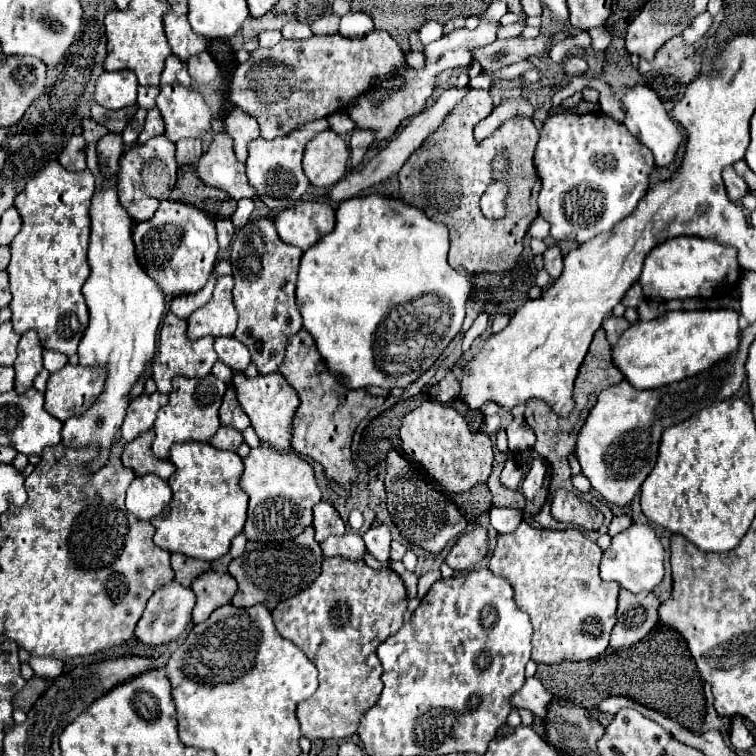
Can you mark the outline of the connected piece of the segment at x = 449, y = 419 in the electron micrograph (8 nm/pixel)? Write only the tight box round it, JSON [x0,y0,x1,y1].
[399,400,493,494]

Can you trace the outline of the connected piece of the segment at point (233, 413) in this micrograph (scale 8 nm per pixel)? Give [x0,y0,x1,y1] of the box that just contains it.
[219,384,251,430]

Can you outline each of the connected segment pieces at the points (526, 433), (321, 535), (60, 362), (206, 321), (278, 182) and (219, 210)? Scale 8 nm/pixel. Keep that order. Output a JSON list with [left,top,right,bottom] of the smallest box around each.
[[507,418,535,452],[313,500,345,544],[43,350,67,372],[187,276,237,340],[247,118,329,212],[169,166,237,222]]

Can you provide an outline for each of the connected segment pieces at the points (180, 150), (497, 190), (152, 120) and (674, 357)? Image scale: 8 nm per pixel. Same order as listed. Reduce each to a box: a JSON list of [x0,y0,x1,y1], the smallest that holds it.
[[177,140,203,164],[481,182,505,218],[139,108,163,142],[613,310,739,390]]

